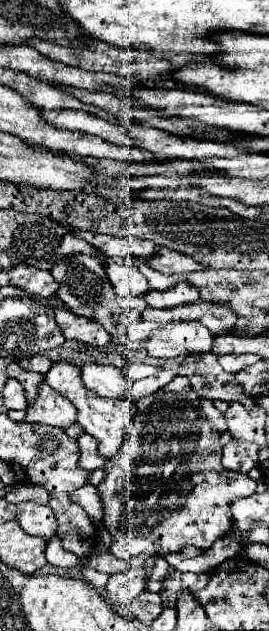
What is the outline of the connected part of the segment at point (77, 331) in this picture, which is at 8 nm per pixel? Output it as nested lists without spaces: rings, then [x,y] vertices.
[[[56,308],[56,322],[66,340],[76,340],[90,346],[104,346],[110,342],[110,334],[94,320],[80,318],[66,308]]]

